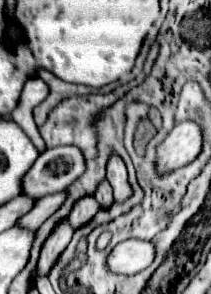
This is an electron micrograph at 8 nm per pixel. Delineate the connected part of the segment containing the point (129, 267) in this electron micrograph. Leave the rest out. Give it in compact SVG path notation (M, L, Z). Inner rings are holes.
M130 238L120 242L108 256L108 268L118 274L136 274L146 270L156 256L156 246L150 240Z

